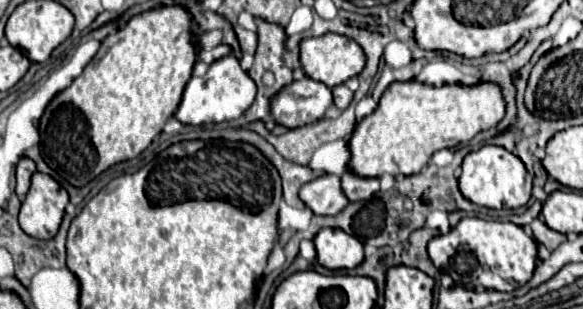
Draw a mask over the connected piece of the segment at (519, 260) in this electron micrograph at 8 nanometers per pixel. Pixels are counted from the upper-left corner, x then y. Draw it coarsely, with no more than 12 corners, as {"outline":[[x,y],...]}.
{"outline":[[461,218],[427,246],[455,284],[511,292],[537,244],[521,226]]}

